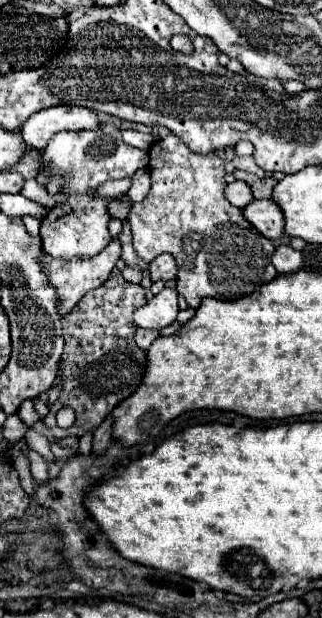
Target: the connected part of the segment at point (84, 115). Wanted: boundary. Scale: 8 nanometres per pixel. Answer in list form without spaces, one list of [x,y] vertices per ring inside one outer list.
[[[57,105],[33,113],[19,129],[23,141],[33,149],[43,149],[47,141],[59,131],[97,129],[99,121],[93,111],[73,105]]]

